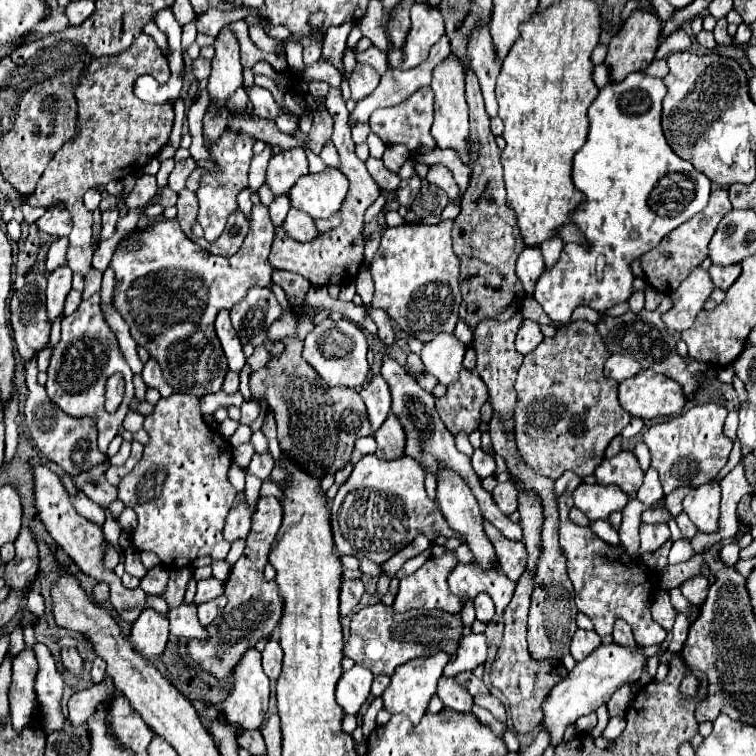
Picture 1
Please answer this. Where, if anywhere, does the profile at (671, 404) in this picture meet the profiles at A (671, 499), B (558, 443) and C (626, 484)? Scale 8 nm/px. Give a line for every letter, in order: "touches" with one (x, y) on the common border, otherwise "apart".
A: apart
B: touches (620, 402)
C: apart

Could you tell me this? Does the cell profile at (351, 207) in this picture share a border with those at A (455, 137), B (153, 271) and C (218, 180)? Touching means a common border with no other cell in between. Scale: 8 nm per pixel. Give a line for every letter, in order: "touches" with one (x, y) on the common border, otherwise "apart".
A: apart
B: touches (270, 248)
C: apart

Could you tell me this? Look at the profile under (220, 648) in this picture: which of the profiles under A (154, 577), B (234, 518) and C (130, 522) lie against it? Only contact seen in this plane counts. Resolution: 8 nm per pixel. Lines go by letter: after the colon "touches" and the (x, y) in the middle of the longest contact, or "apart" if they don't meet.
A: apart
B: touches (250, 523)
C: apart

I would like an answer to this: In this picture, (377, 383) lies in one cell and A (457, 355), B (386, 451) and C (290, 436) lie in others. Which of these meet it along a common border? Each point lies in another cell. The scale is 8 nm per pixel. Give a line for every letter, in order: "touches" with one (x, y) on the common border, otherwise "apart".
A: apart
B: touches (382, 423)
C: touches (367, 413)

